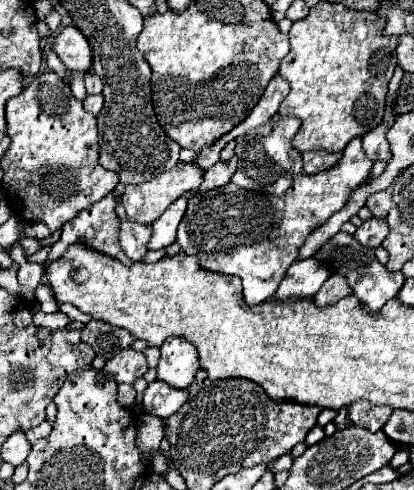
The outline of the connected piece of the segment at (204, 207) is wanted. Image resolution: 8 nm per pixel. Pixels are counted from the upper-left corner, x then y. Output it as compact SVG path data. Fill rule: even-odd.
M355 138L351 140L351 144L347 144L341 160L335 166L315 176L301 176L301 174L295 176L291 188L283 196L267 196L263 192L241 190L235 184L201 192L189 198L187 212L179 224L177 240L181 244L181 250L185 254L195 254L199 258L199 264L207 270L239 276L243 280L243 294L245 294L247 306L257 306L267 298L273 298L287 268L299 258L299 248L303 246L305 238L315 228L319 228L333 212L341 210L347 204L355 186L361 186L371 176L371 168L373 168L373 162L361 150L361 138Z

